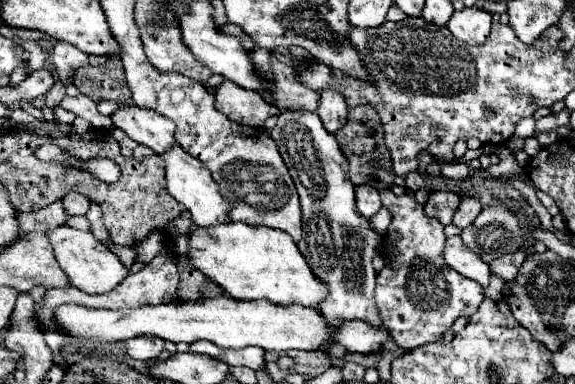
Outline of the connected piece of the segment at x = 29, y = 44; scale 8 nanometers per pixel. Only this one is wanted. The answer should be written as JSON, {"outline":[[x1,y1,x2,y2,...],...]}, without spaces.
{"outline":[[24,40,22,46,28,52,28,70,34,72,34,70,42,68,46,62,46,52,40,48,40,44,34,40]]}

